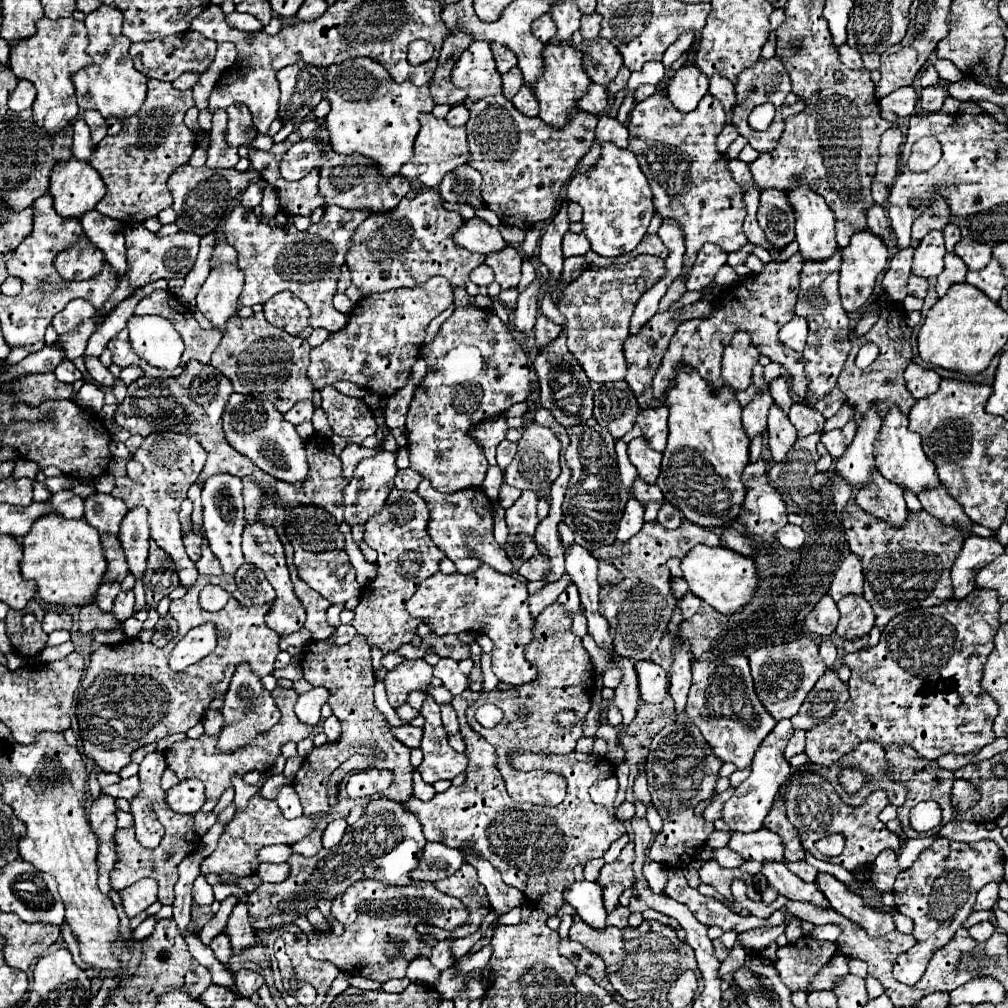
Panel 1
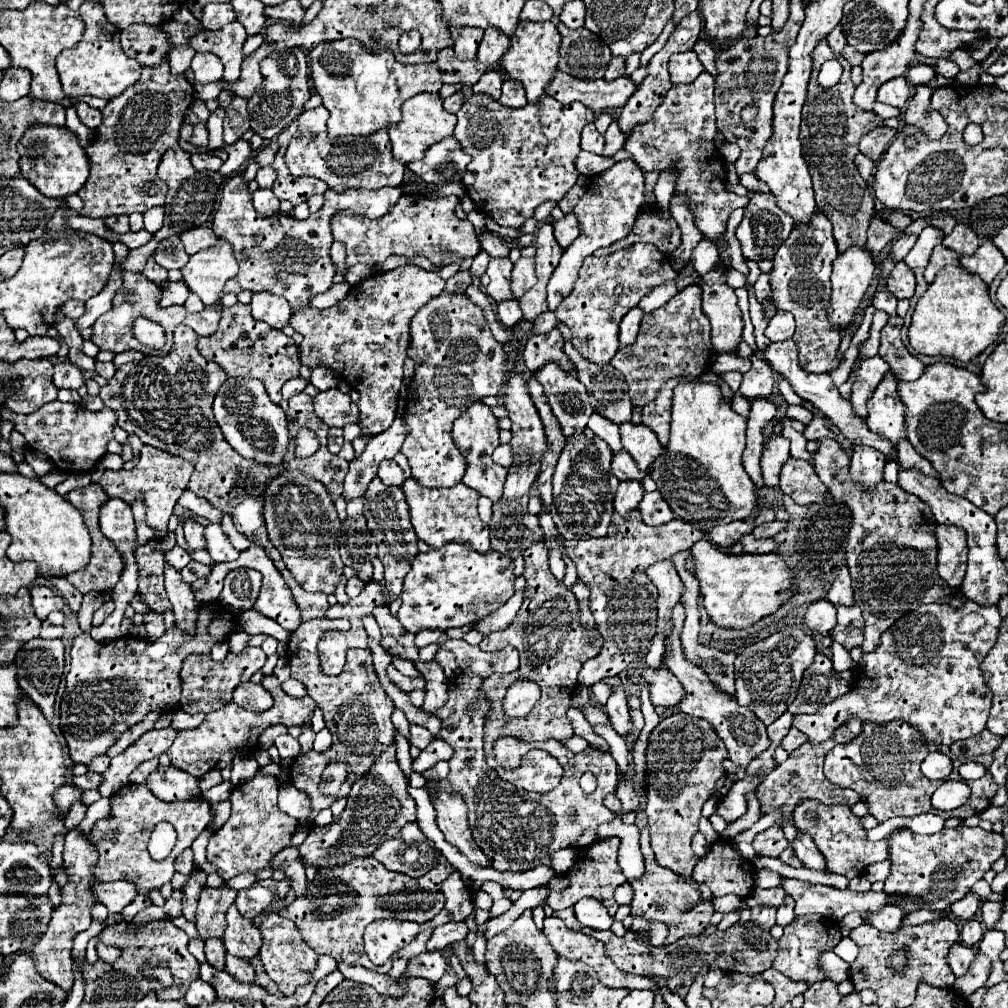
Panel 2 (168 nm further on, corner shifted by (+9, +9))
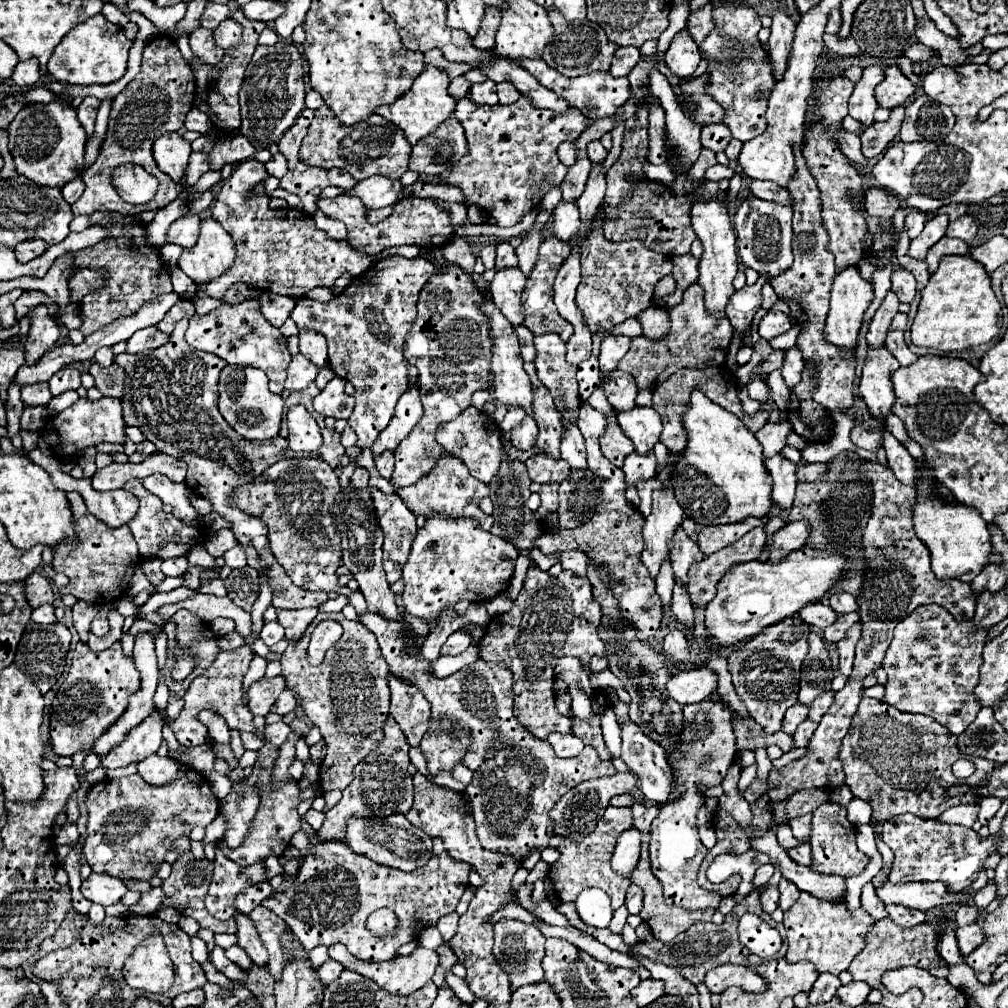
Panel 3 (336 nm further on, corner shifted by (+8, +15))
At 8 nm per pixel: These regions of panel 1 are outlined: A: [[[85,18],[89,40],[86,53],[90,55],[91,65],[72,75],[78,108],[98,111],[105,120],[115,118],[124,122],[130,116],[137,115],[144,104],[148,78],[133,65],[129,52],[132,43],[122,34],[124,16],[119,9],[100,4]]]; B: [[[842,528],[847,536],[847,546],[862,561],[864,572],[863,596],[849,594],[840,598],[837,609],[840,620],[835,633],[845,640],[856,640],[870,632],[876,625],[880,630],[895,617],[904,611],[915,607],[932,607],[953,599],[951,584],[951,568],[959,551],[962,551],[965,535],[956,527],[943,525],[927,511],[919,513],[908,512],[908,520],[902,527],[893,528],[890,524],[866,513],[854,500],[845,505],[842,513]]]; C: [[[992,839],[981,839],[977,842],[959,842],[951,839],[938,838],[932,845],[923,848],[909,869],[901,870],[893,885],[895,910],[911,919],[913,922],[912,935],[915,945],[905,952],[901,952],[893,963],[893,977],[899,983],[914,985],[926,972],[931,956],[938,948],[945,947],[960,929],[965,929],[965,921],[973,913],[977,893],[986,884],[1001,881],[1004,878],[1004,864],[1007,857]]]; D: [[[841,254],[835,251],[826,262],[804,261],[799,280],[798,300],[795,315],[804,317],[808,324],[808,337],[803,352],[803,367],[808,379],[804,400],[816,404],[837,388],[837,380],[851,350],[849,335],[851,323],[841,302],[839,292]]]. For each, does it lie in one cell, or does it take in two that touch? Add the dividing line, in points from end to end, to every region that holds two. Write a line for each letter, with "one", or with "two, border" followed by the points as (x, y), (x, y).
A: one
B: two, border (863, 596), (874, 613), (875, 624)
C: one
D: one

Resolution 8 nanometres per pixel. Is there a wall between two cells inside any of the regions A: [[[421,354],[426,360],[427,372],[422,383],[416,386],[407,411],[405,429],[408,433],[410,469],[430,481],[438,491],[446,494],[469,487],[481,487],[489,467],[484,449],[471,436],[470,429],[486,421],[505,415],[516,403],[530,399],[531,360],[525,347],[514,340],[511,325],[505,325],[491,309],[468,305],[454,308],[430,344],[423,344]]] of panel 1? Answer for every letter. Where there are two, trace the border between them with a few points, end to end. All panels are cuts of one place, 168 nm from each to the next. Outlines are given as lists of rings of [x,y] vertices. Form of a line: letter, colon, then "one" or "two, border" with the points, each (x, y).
A: one

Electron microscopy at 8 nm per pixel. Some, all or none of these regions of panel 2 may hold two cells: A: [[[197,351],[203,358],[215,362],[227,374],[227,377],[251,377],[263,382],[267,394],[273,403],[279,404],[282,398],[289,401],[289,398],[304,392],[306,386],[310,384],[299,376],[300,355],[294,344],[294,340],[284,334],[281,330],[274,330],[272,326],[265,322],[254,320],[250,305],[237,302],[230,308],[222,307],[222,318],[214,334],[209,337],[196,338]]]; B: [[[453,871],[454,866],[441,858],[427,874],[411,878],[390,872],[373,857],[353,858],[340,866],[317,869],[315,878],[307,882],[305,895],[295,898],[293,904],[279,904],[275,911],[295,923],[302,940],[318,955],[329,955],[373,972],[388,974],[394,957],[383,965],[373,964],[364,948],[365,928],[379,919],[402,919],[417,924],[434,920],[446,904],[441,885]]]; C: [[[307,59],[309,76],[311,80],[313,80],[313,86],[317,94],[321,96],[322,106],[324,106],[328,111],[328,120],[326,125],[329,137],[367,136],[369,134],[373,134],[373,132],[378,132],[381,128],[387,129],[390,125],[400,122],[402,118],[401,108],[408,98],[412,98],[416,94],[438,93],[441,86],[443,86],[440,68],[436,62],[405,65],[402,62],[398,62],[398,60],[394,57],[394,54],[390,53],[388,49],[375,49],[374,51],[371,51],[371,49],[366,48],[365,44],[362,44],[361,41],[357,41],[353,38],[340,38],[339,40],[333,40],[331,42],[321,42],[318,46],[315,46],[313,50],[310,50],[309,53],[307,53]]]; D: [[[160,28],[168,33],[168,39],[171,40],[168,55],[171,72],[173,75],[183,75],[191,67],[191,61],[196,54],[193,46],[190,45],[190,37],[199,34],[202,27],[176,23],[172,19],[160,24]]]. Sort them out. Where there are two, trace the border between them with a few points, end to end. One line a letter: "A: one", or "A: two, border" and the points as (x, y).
A: two, border (298, 375), (290, 378), (281, 387), (282, 397)
B: one
C: one
D: one

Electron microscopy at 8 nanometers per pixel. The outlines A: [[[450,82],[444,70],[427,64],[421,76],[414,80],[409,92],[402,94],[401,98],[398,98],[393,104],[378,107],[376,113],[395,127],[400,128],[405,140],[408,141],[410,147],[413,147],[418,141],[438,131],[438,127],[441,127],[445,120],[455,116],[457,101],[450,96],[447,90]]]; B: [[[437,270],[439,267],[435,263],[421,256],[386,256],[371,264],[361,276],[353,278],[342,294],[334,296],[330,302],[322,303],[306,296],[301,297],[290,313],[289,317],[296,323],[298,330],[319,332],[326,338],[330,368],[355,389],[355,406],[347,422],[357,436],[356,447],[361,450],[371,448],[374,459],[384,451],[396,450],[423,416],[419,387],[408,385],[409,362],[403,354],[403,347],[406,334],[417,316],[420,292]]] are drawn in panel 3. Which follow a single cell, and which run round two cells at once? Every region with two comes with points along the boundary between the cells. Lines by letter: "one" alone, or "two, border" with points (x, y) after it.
A: one
B: two, border (409, 386), (399, 396), (389, 422), (377, 434), (371, 447)

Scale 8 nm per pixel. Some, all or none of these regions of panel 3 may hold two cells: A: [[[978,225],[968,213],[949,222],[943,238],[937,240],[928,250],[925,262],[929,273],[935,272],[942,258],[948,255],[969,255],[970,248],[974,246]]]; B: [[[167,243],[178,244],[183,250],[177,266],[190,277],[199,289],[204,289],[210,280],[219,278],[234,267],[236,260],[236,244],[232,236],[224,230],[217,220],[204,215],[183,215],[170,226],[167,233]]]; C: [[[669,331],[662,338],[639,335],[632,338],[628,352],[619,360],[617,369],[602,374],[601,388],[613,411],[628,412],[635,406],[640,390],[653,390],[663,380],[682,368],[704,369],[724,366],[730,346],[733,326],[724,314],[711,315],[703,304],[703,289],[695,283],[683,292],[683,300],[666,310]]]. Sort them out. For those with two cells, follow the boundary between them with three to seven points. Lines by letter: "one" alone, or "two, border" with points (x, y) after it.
A: two, border (945, 235), (957, 237), (971, 246)
B: two, border (202, 217), (200, 219), (197, 240), (185, 249)
C: two, border (617, 369), (627, 371), (633, 377), (635, 386), (639, 390)

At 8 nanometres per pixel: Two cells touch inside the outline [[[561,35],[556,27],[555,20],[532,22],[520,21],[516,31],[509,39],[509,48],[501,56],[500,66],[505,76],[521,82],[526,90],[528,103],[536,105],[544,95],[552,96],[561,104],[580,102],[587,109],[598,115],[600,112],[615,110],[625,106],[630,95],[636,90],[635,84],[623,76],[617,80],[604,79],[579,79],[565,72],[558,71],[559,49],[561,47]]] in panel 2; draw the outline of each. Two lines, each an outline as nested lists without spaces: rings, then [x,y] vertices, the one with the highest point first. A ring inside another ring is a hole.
[[[555,20],[520,21],[516,31],[510,37],[509,48],[501,56],[498,64],[507,78],[521,82],[526,90],[528,103],[536,105],[536,102],[540,102],[541,97],[545,95],[546,86],[552,82],[553,75],[558,72],[561,39]]]
[[[558,71],[546,86],[545,95],[552,96],[561,104],[580,102],[598,115],[625,106],[635,90],[635,84],[626,75],[607,81],[579,79]]]

